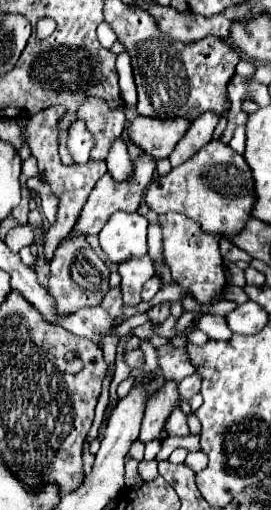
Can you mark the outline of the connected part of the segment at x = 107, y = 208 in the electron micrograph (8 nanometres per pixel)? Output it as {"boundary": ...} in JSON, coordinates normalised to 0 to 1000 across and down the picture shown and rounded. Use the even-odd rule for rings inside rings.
{"boundary":[[[524,296],[502,312],[487,312],[487,343],[465,351],[465,355],[421,355],[421,347],[406,343],[406,335],[391,335],[362,359],[347,363],[303,418],[295,418],[295,433],[280,441],[280,457],[310,457],[310,461],[354,461],[369,457],[369,449],[384,445],[384,437],[399,433],[399,425],[421,418],[421,414],[502,414],[517,406],[517,394],[524,394],[524,382],[531,382],[531,371],[546,367],[546,359],[561,355],[568,347],[568,335],[576,335],[576,324],[583,324],[583,312],[568,312],[561,304],[546,304],[539,296]]]}

